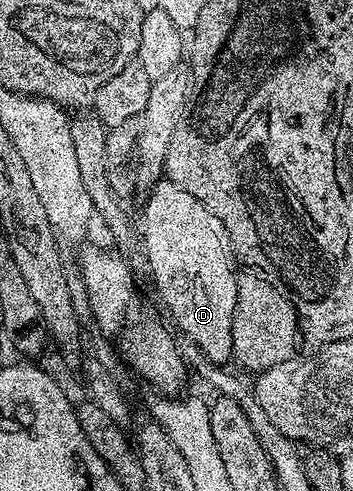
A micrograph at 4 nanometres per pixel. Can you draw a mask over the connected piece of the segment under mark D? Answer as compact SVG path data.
M162 178L157 181L156 184L152 185L148 189L149 197L145 200L145 213L141 216L141 228L139 224L139 240L140 243L143 245L143 252L145 248L145 260L147 263L149 263L149 272L151 275L153 275L153 284L155 287L157 287L157 296L159 299L162 300L163 303L165 303L165 308L167 311L170 312L171 315L173 315L173 320L175 323L177 323L176 331L180 333L182 332L183 335L185 335L184 339L188 341L190 344L194 344L195 346L199 346L199 350L201 353L204 354L205 357L207 357L213 364L220 364L222 366L228 365L230 361L233 360L233 343L231 342L231 326L233 325L233 315L235 314L235 306L237 305L237 285L239 283L239 265L233 255L233 247L231 246L231 238L227 234L227 230L223 226L223 222L219 222L219 218L215 218L215 214L211 214L211 210L207 210L207 206L203 206L203 202L199 198L195 198L191 194L187 194L187 190L183 190L183 186L175 186L175 182L171 182L167 178Z

